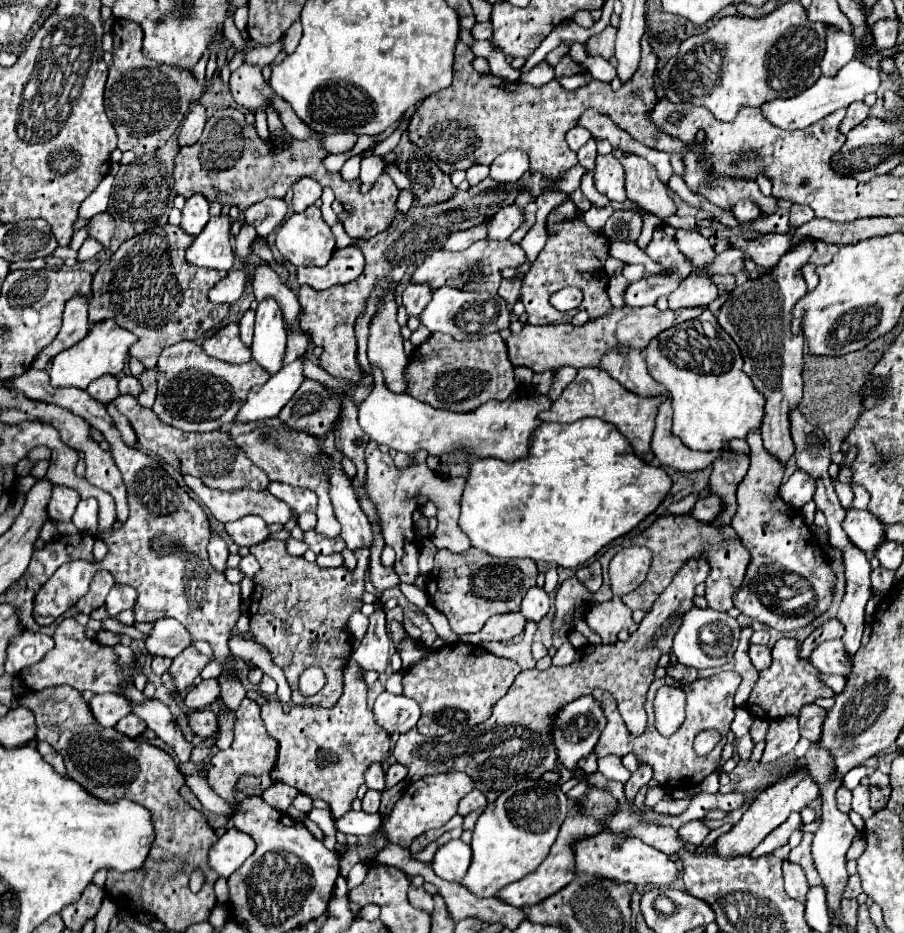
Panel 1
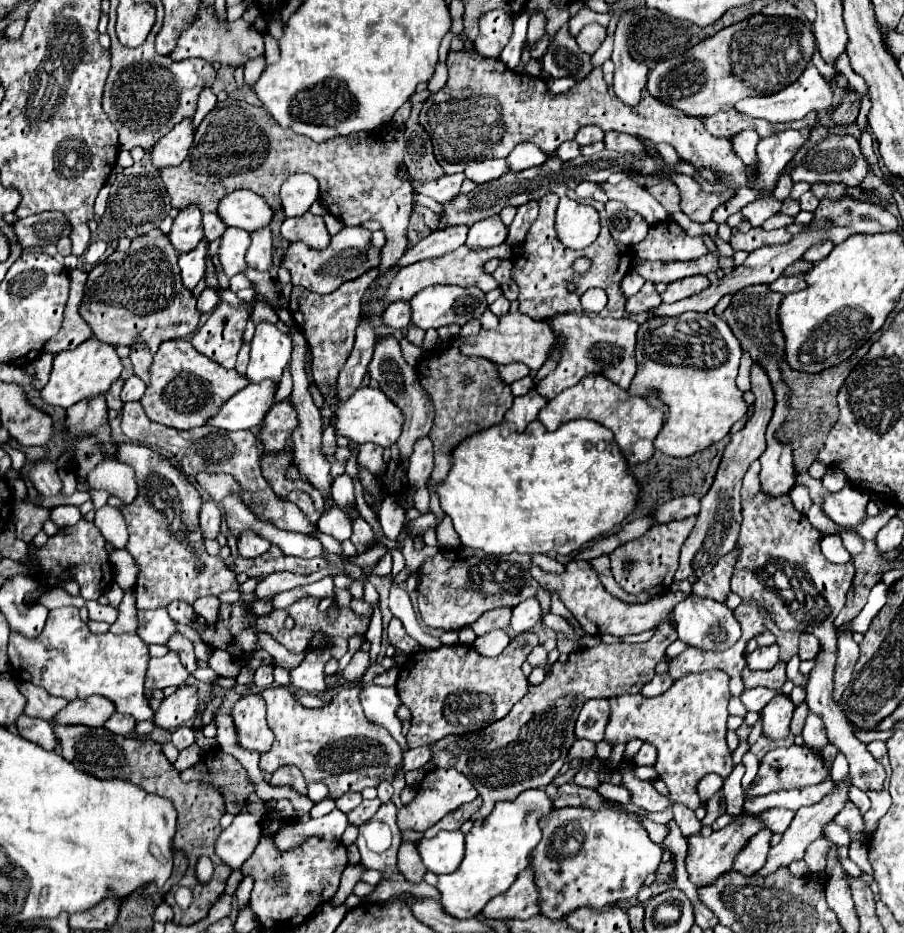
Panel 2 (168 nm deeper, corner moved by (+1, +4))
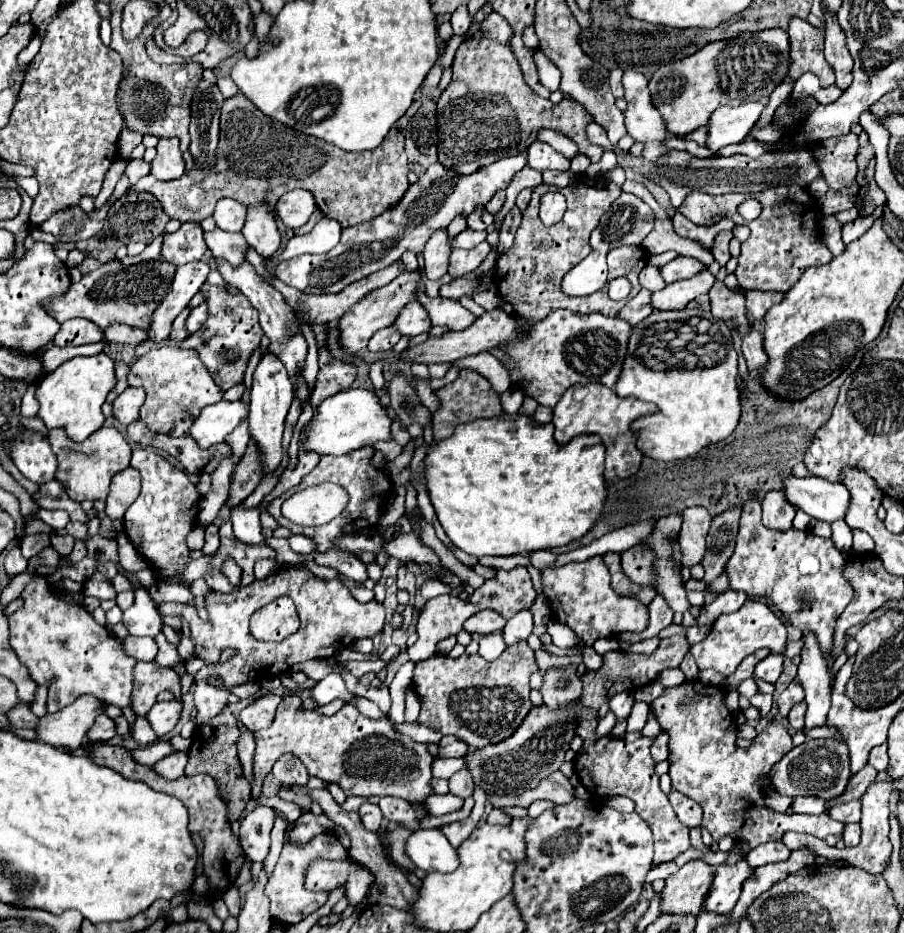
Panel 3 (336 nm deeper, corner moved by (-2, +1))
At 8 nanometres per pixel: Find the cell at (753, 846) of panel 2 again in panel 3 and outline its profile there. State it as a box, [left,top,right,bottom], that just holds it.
[703,859,755,913]

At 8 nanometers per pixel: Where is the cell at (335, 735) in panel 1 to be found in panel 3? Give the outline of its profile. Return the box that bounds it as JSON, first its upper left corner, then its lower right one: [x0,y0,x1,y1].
[253,695,433,805]

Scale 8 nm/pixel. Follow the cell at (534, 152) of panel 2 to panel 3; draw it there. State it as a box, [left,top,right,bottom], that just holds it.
[527,141,569,171]

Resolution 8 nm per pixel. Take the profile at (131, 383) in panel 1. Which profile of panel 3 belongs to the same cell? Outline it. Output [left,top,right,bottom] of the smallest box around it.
[113,387,145,425]

